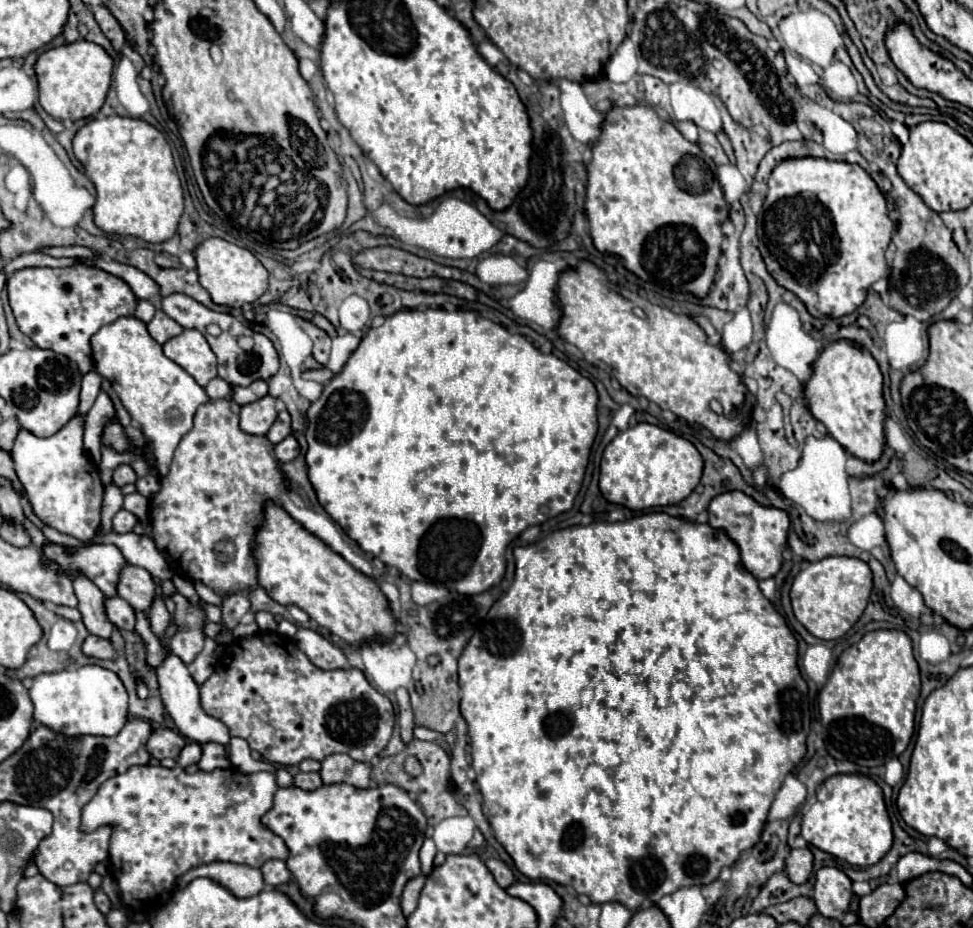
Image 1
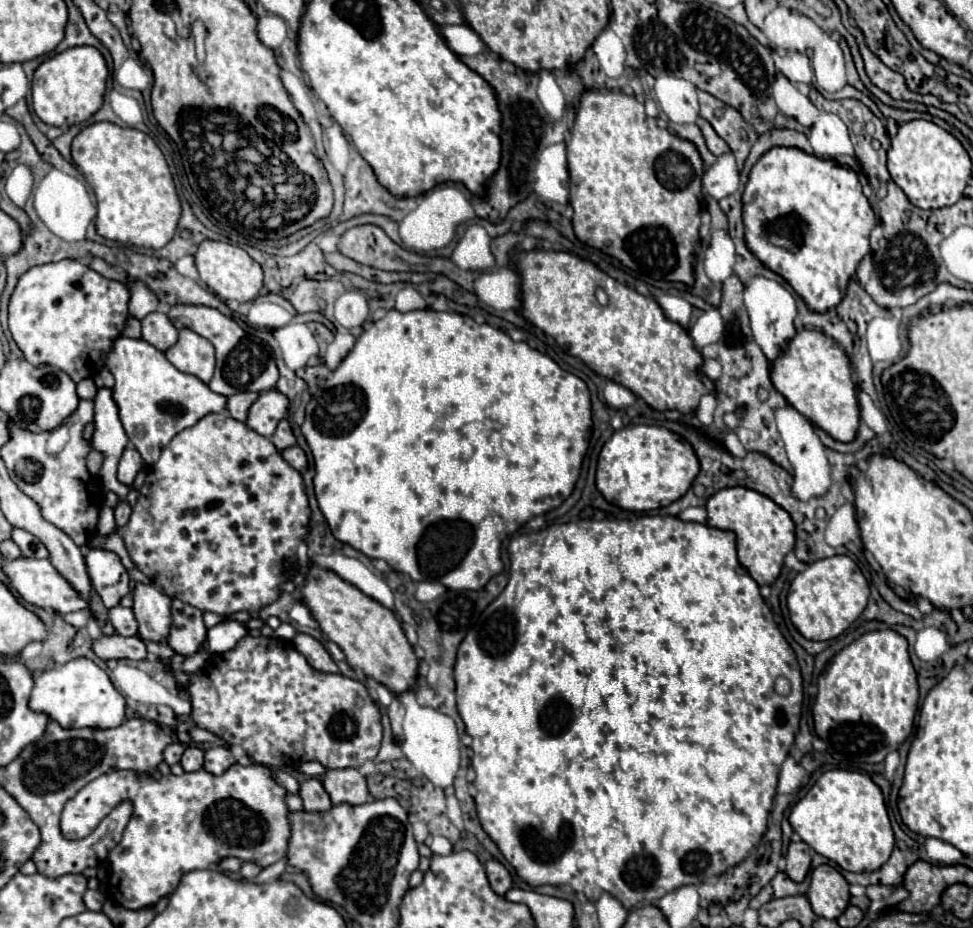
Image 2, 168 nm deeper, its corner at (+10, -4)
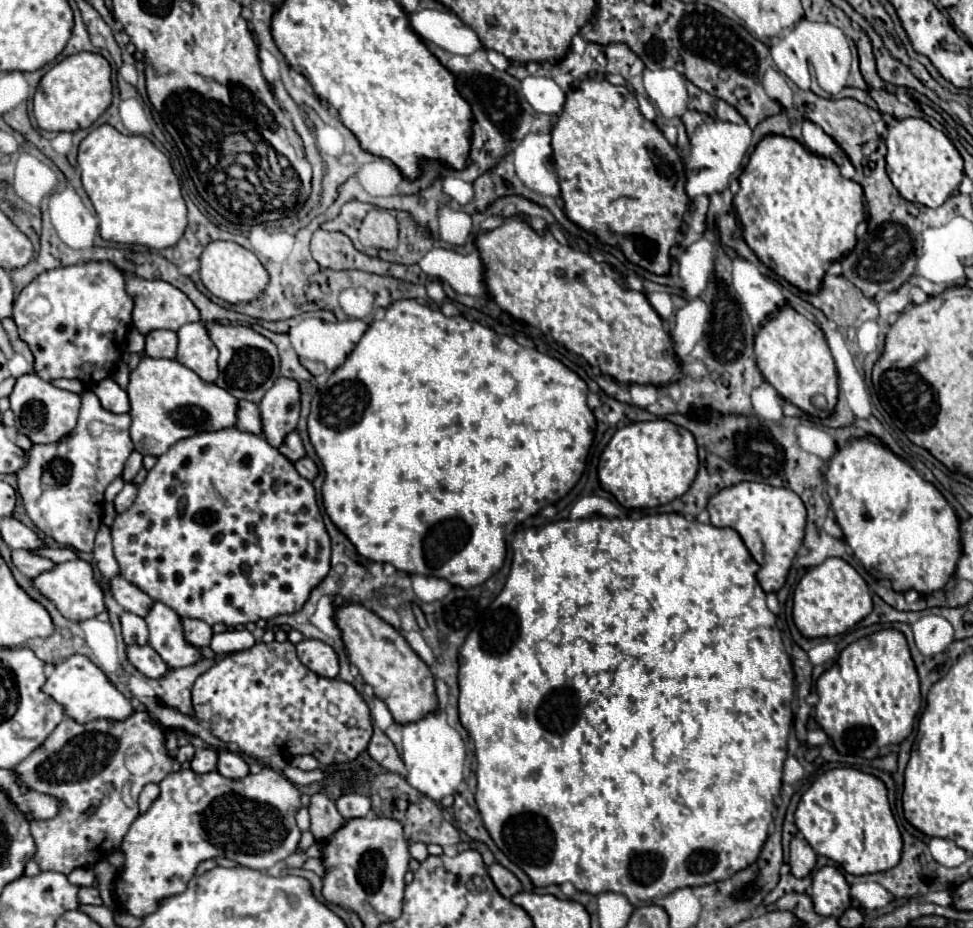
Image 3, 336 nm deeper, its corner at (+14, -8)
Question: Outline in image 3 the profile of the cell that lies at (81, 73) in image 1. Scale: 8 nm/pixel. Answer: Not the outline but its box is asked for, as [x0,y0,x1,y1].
[33,53,111,131]

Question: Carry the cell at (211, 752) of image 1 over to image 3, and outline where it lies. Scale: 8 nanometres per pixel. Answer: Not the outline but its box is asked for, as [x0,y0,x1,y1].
[217,751,249,779]

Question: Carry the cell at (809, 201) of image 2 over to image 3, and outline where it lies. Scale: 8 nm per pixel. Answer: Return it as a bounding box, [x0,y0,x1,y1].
[733,135,865,293]

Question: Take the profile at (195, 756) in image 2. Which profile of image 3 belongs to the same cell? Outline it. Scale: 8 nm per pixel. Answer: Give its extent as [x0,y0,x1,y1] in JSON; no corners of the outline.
[191,749,217,773]

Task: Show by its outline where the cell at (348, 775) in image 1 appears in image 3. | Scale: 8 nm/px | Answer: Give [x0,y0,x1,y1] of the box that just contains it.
[337,793,371,819]

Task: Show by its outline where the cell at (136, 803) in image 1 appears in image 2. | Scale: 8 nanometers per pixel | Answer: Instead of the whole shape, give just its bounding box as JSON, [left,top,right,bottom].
[61,765,289,909]

